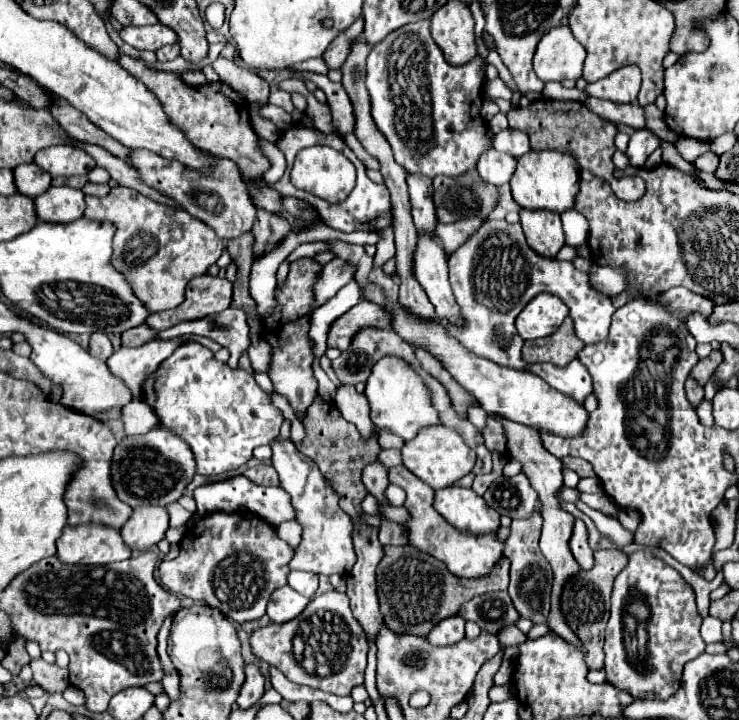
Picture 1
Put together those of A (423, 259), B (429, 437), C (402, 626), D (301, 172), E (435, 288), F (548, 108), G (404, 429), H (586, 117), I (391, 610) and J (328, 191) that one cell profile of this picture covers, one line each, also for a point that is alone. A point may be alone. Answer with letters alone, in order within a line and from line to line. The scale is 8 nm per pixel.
A E
B
C I
D J
F H
G

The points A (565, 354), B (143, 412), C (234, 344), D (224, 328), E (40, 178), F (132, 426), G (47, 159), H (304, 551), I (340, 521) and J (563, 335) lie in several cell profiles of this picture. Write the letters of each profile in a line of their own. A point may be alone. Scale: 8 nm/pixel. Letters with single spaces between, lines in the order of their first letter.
A J
B F
C D
E
G
H I

